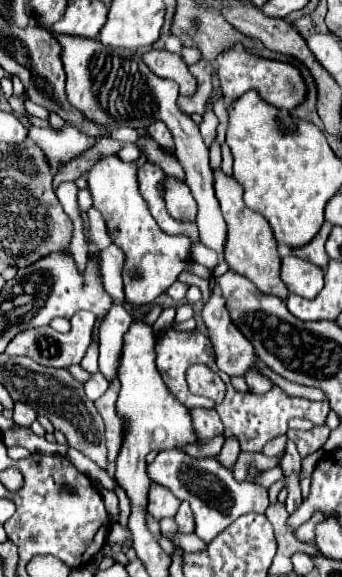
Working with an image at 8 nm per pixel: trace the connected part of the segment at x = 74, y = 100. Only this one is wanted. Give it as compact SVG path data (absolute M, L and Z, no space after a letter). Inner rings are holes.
M57 36L57 40L63 46L61 60L67 72L67 100L73 108L77 108L83 114L87 122L97 124L99 128L105 130L115 130L117 126L147 128L155 120L167 124L175 140L175 156L185 170L185 182L189 184L193 198L199 204L199 214L197 214L199 238L205 246L213 248L221 256L227 228L219 202L213 192L209 148L205 146L199 134L199 126L177 108L177 96L179 96L177 84L173 80L163 80L155 76L147 68L147 64L135 54L131 56L131 50L127 48L109 48L97 40L87 40L87 38Z

